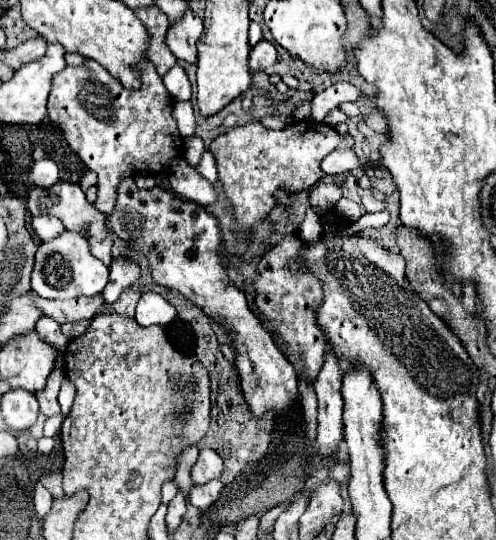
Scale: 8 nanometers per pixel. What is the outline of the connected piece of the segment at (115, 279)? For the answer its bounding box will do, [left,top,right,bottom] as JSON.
[102,256,140,304]

